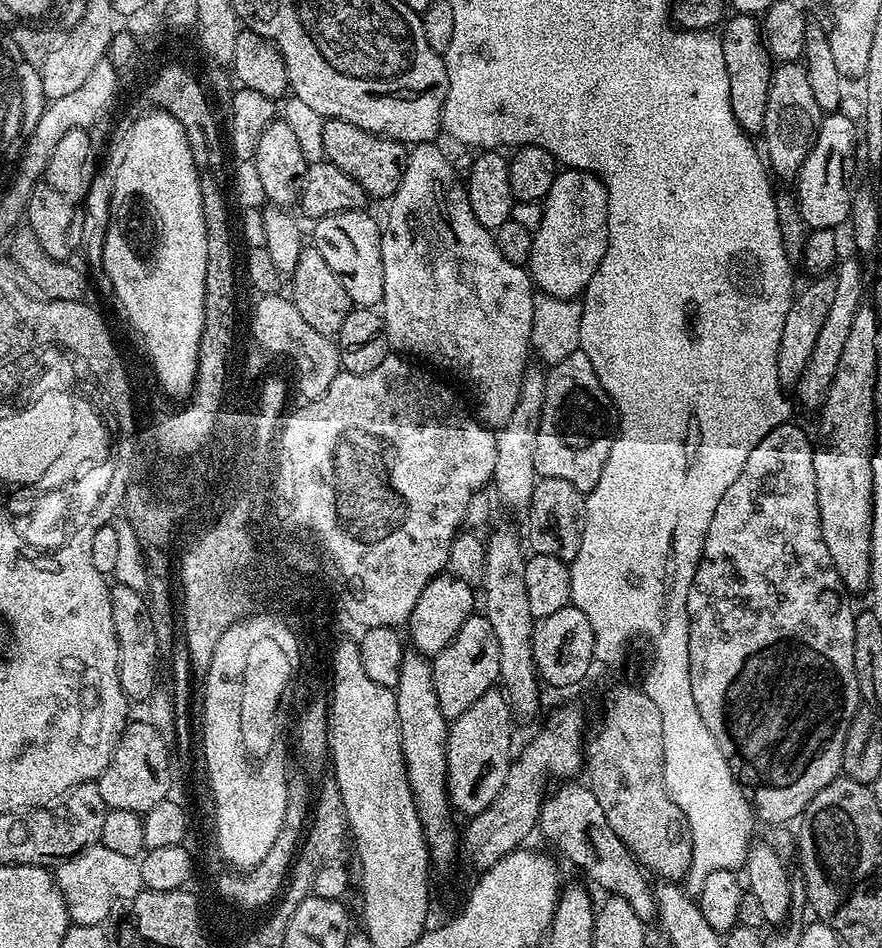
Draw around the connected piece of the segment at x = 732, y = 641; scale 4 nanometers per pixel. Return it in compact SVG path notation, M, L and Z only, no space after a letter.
M795 422L780 424L746 458L742 474L722 494L722 502L710 518L710 530L704 539L704 549L694 574L694 582L688 595L688 625L690 626L690 690L694 690L694 702L698 702L698 714L718 742L732 774L750 793L754 812L768 824L788 824L803 816L806 806L832 780L842 772L842 746L846 746L847 731L851 719L861 707L858 678L854 674L854 622L856 612L852 608L853 597L844 587L842 578L826 550L826 538L822 538L822 522L818 514L818 486L814 482L813 445L810 436Z

